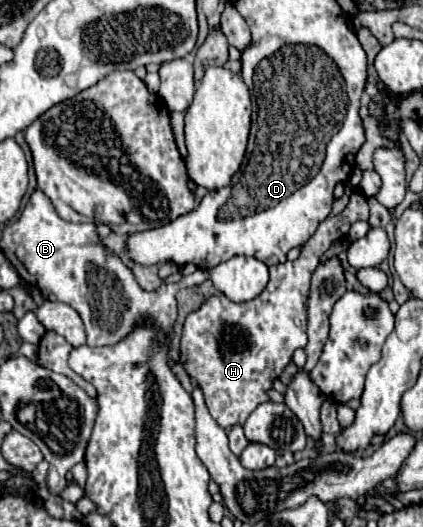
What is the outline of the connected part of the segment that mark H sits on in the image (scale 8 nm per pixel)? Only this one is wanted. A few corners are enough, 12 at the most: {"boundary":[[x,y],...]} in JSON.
{"boundary":[[354,209],[258,297],[188,315],[180,363],[224,431],[306,347],[310,277]]}

